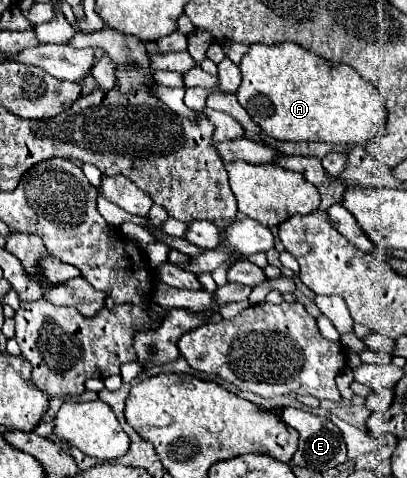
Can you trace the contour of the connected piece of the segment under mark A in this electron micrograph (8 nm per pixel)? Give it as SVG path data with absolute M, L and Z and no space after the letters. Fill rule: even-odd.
M282 42L276 46L252 44L240 62L242 84L238 88L238 102L248 116L272 138L280 140L316 140L334 144L366 144L386 126L386 108L382 96L362 76L344 64L328 62L294 42Z

